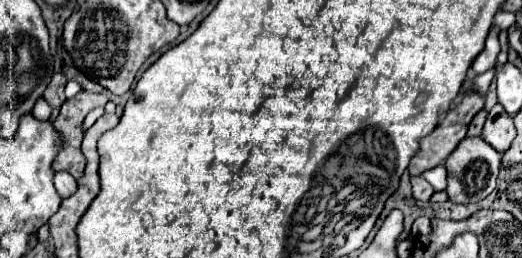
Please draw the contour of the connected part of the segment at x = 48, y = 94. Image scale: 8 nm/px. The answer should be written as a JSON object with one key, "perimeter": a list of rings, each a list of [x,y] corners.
{"perimeter":[[[54,73],[54,75],[52,75],[52,81],[50,81],[43,94],[43,97],[46,99],[50,107],[60,108],[66,101],[64,93],[66,83],[67,79],[62,73]]]}

